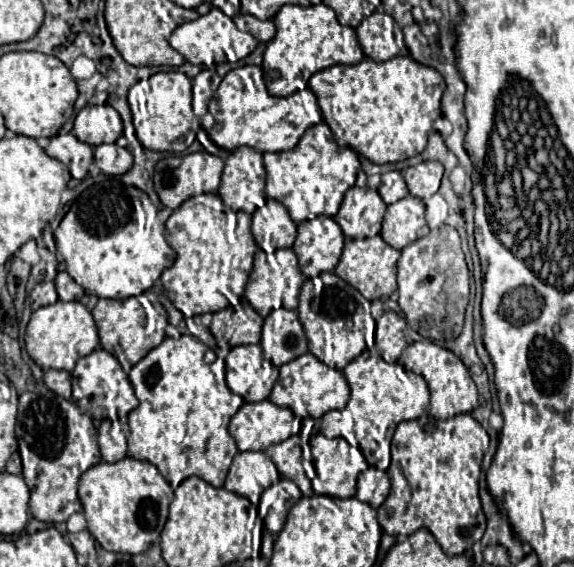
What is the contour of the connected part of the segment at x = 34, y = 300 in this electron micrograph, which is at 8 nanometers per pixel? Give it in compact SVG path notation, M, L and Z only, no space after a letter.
M43 281L43 283L37 283L35 289L31 291L31 309L39 309L39 307L45 307L45 305L51 305L59 299L57 295L57 289L55 289L55 283L53 281Z

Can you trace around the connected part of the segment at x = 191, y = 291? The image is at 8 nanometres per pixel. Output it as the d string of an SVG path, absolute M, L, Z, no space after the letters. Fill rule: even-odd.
M203 193L179 205L167 219L165 227L167 241L177 253L173 267L165 269L161 275L165 295L171 303L185 317L215 313L238 305L240 296L237 296L235 289L246 287L258 248L251 233L251 215L226 207L217 193Z

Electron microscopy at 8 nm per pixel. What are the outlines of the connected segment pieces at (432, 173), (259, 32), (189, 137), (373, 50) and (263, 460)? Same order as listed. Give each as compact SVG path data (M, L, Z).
M423 161L415 167L403 169L403 177L407 181L409 193L427 201L431 195L437 193L443 177L443 165L437 161Z
M243 13L235 15L233 21L235 21L235 25L237 25L241 31L251 33L255 39L259 39L259 41L263 41L263 43L271 41L273 35L275 35L275 25L273 25L273 21L261 21L261 19L253 17L253 15L243 15Z
M177 71L155 73L151 75L151 79L141 80L137 85L133 85L129 89L127 99L133 113L136 136L143 143L143 147L153 151L181 153L195 141L201 123L193 115L191 81L187 79L185 73L177 73Z
M373 13L365 17L355 31L363 53L373 61L387 61L399 55L405 46L402 29L387 13Z
M245 451L233 457L225 489L243 495L249 501L257 501L267 487L279 480L279 472L265 453Z

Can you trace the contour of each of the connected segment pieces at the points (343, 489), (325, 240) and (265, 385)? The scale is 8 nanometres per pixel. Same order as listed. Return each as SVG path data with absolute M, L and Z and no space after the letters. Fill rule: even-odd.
M323 431L310 438L311 459L315 471L308 471L309 465L303 465L306 475L311 479L313 491L318 495L331 495L331 497L353 497L355 483L359 471L351 465L349 457L349 443L345 439L329 441ZM333 447L333 453L331 453Z
M315 217L297 225L293 251L306 278L333 271L343 251L343 231L331 217Z
M259 345L233 347L225 359L225 365L229 389L241 395L245 401L267 399L279 377L279 369L263 357Z

